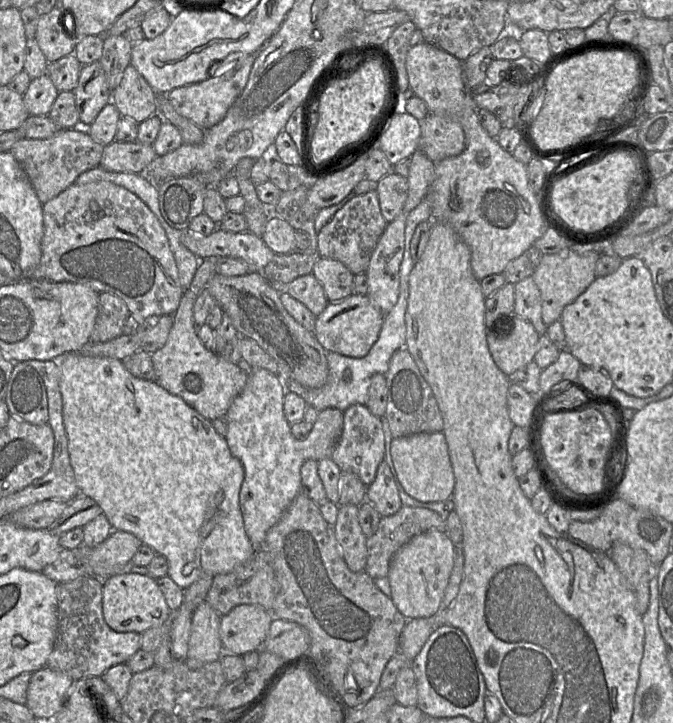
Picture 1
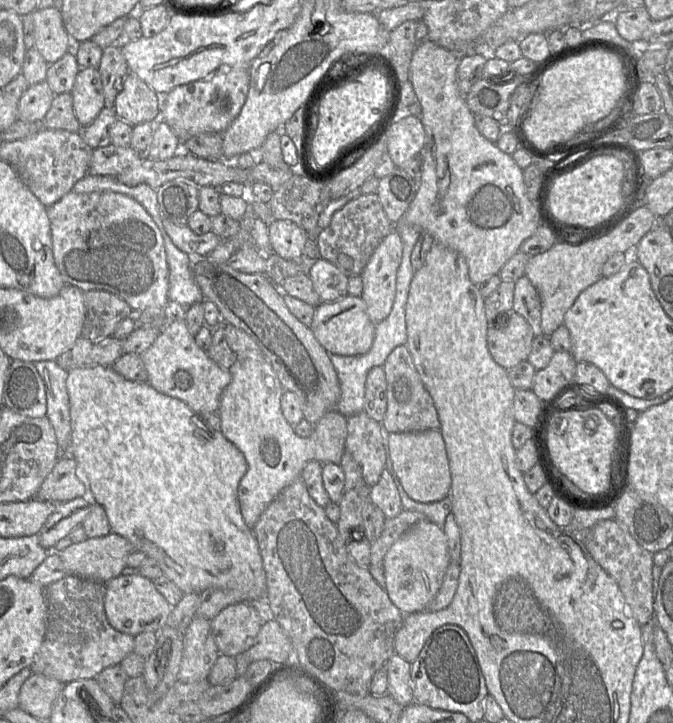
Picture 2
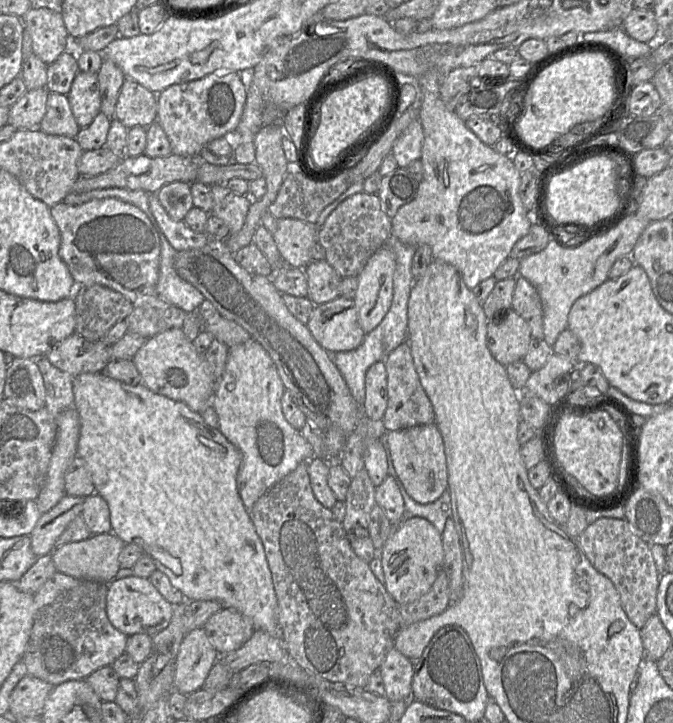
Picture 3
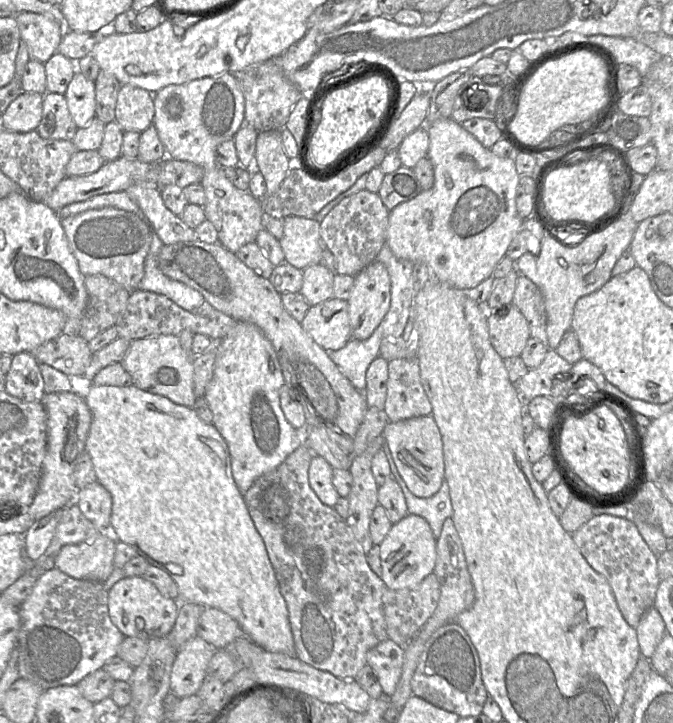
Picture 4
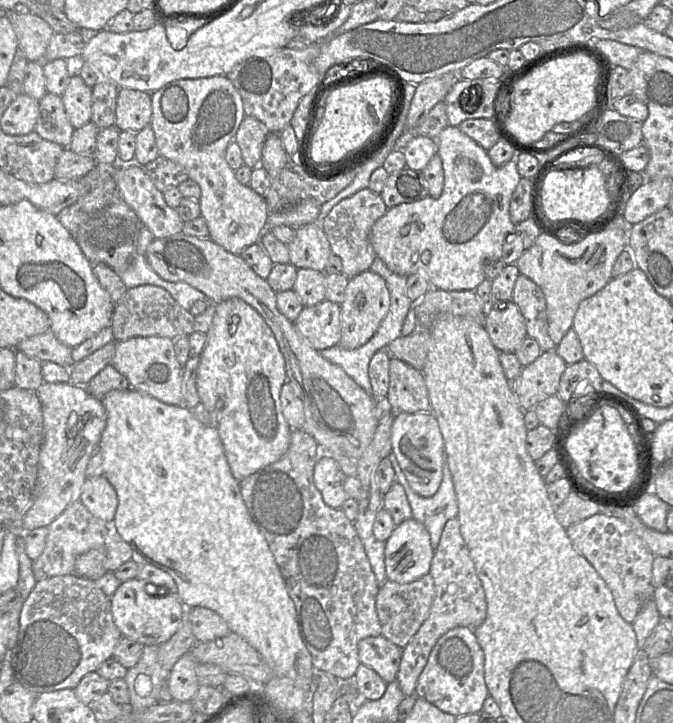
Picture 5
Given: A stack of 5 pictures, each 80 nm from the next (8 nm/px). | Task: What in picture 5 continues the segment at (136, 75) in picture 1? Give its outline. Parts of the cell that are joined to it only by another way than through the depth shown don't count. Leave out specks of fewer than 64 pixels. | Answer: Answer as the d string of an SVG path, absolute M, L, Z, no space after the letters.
M120 88L117 97L115 126L120 131L137 133L152 120L151 94L140 90Z

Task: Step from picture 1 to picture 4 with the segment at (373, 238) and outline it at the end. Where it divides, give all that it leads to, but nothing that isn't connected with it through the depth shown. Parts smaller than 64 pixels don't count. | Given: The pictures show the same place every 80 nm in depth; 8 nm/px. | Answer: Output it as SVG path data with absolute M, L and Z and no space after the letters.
M367 189L344 198L320 223L320 236L335 258L335 273L356 276L373 262L386 244L388 209L378 193Z

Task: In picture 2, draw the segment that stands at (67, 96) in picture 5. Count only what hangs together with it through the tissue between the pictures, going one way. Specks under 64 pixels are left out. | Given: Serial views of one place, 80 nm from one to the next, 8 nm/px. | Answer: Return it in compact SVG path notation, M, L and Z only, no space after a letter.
M80 68L70 93L75 115L82 127L94 121L105 107L103 85L98 68Z

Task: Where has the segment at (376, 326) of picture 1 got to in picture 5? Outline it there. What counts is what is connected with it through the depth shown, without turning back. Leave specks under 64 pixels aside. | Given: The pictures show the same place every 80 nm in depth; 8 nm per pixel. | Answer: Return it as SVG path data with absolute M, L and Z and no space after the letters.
M324 300L305 306L293 322L298 331L318 351L339 345L341 339L340 304Z

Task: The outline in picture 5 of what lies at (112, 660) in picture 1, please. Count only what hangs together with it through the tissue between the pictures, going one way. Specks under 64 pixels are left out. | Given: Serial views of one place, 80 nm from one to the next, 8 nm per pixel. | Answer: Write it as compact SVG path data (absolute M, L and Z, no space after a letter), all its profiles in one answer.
M75 575L53 576L39 580L36 582L35 587L24 601L20 613L19 631L12 658L14 681L19 682L25 688L38 694L68 688L74 689L86 674L94 672L102 662L112 657L114 648L122 637L122 633L113 621L111 599L97 586L95 581Z

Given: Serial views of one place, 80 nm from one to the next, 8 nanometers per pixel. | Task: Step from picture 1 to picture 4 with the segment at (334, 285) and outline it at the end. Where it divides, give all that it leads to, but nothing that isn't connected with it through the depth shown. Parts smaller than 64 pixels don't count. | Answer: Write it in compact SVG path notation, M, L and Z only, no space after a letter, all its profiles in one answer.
M321 263L308 266L303 270L303 284L300 293L310 306L333 297L335 274Z

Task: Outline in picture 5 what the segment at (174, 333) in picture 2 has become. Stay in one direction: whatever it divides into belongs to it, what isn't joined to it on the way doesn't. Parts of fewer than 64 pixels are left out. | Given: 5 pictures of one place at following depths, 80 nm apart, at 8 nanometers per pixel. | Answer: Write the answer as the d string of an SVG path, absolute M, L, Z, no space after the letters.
M134 337L125 341L116 341L111 365L127 378L130 389L154 397L166 404L184 406L183 367L176 358L174 340L163 337Z

